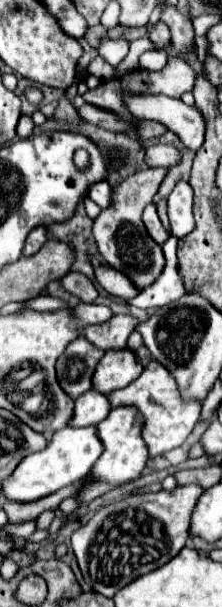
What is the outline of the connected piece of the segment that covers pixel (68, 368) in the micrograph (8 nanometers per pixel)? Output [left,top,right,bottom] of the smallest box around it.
[57,337,105,399]

